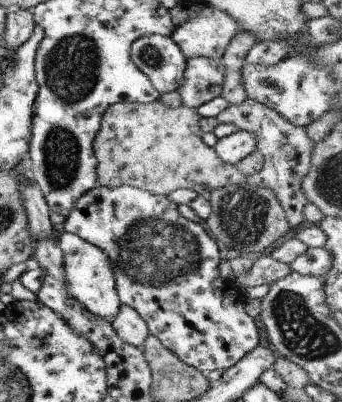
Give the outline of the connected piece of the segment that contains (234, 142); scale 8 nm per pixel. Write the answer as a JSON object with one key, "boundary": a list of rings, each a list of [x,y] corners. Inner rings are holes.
{"boundary":[[[238,130],[228,137],[218,138],[213,149],[224,163],[237,165],[256,150],[256,137],[248,131]]]}

